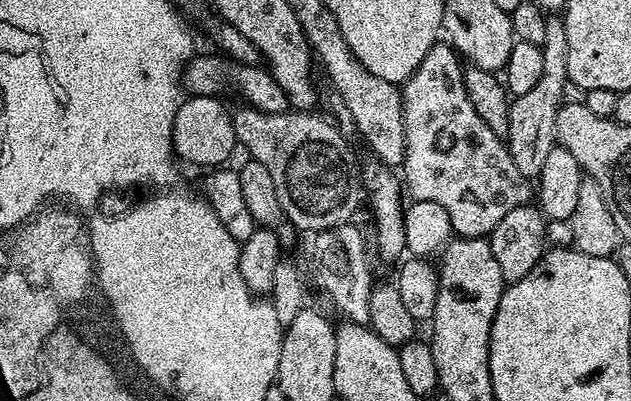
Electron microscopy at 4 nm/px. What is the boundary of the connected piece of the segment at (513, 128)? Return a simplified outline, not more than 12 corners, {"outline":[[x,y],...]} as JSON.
{"outline":[[547,20],[542,78],[510,102],[506,142],[539,180],[569,86],[564,20]]}

